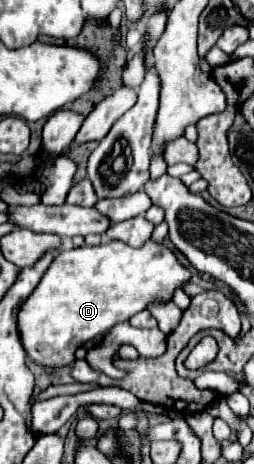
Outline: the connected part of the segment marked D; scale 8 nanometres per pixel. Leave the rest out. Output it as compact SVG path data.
M106 241L98 247L82 245L70 251L60 251L40 279L36 293L32 293L32 297L28 297L28 301L24 301L20 309L18 329L24 351L32 361L44 367L66 367L74 363L76 349L86 345L92 337L108 333L116 323L126 321L134 313L146 309L146 305L154 299L170 299L174 289L182 287L188 279L190 271L176 261L174 253L154 241L148 241L144 247L138 249L122 241Z

